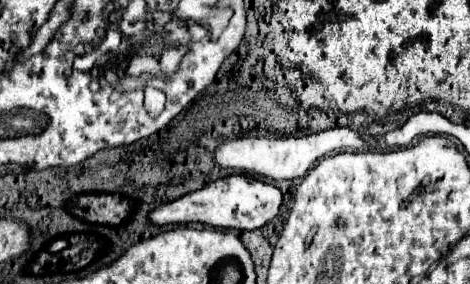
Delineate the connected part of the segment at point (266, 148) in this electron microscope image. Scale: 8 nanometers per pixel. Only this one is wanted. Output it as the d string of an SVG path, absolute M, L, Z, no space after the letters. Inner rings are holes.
M330 128L308 136L286 136L286 138L234 138L220 144L214 152L214 164L218 168L232 168L238 172L250 172L268 176L274 180L300 178L304 176L316 160L328 156L330 152L362 150L362 136L350 128Z

